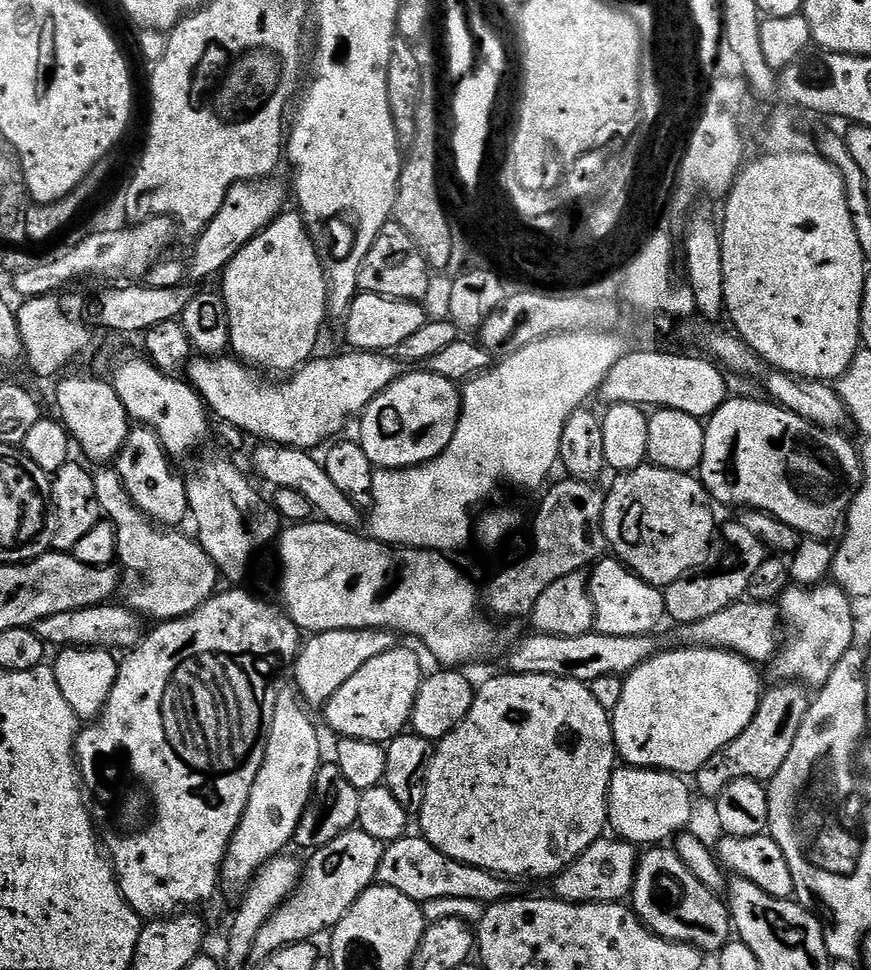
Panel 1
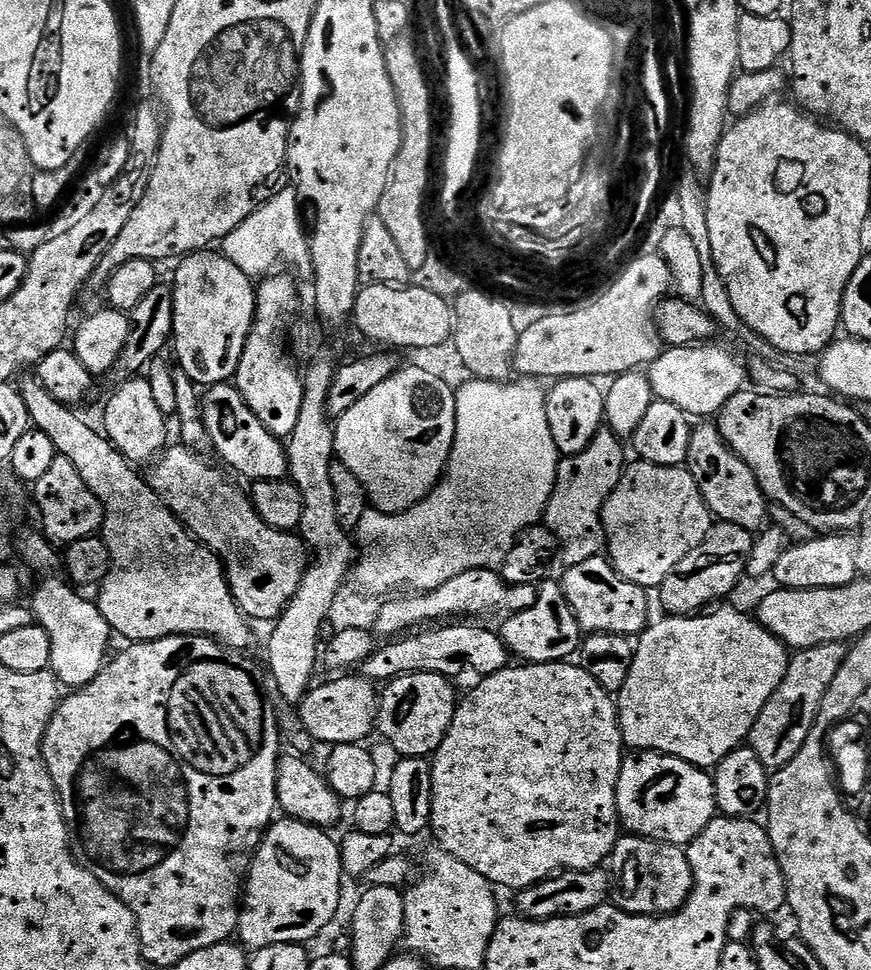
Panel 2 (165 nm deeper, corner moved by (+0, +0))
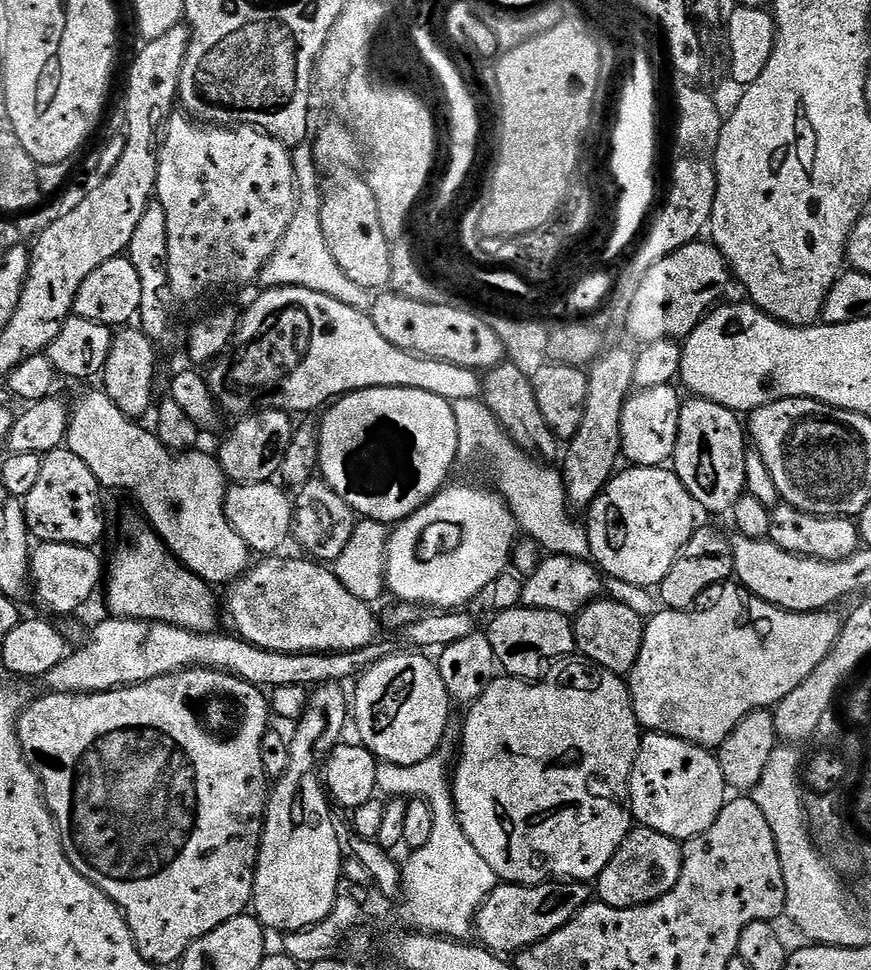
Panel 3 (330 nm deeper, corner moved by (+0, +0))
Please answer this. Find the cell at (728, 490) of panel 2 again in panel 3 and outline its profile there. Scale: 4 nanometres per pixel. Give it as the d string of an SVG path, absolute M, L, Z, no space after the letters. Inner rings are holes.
M688 398L680 405L678 422L678 449L674 457L676 477L690 490L701 509L708 512L731 513L740 497L745 495L746 428L741 417L729 408L718 406L703 398Z

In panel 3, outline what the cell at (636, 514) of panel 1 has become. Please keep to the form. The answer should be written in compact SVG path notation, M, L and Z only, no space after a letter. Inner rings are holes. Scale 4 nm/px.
M628 466L625 469L625 472L620 470L613 475L598 499L587 509L588 550L605 577L613 576L633 586L652 590L664 581L666 574L670 574L674 562L698 531L698 505L671 467Z

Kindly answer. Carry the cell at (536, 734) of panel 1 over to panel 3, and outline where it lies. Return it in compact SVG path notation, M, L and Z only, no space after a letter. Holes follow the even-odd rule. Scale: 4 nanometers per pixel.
M584 662L579 663L566 669L560 680L554 681L553 684L529 682L519 678L497 678L467 709L464 737L460 740L460 761L457 764L455 761L454 771L450 776L452 801L456 807L458 822L466 838L470 838L470 846L474 846L474 850L478 850L482 858L486 858L496 877L509 884L595 881L602 874L602 870L606 870L610 858L614 858L618 846L622 846L622 842L634 827L628 802L628 783L634 758L638 758L642 729L632 709L632 693L623 675L605 668L589 666Z

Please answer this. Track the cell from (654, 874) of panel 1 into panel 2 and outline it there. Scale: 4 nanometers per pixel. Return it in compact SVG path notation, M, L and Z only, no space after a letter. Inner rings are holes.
M624 834L616 841L610 857L611 864L611 903L633 917L648 918L653 914L662 917L678 912L692 893L692 867L687 851L679 844L663 844L646 836Z

